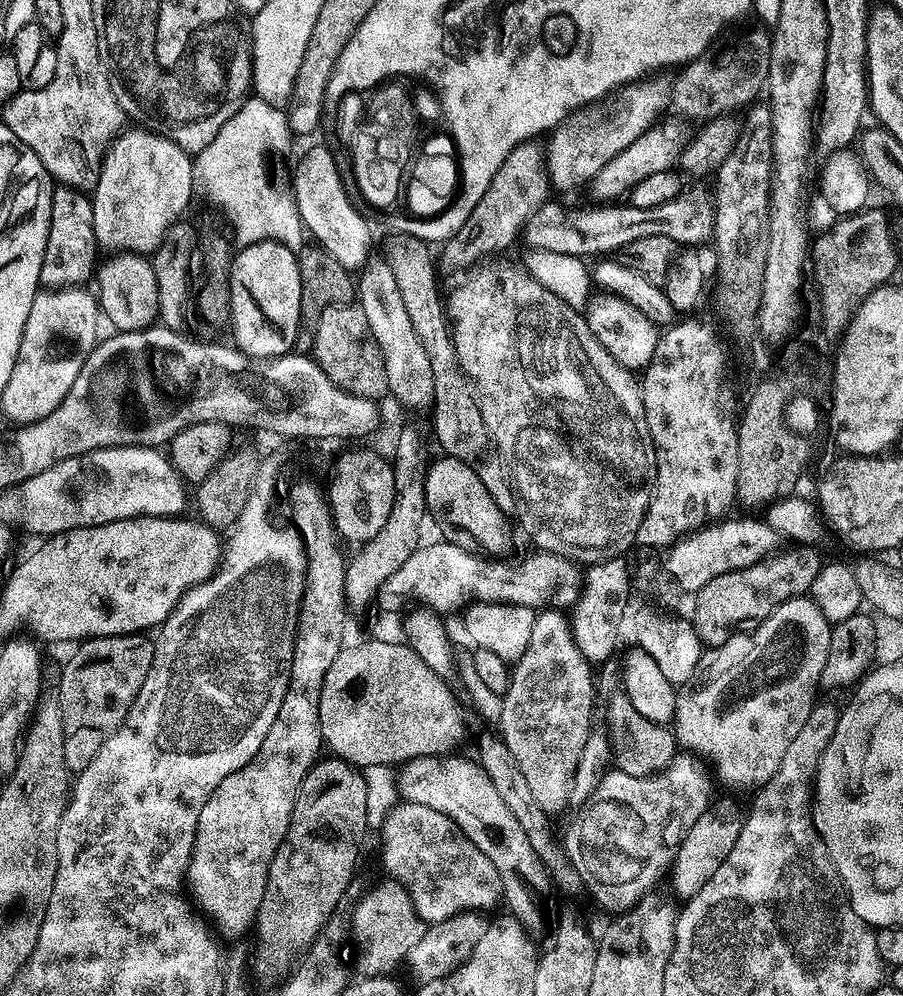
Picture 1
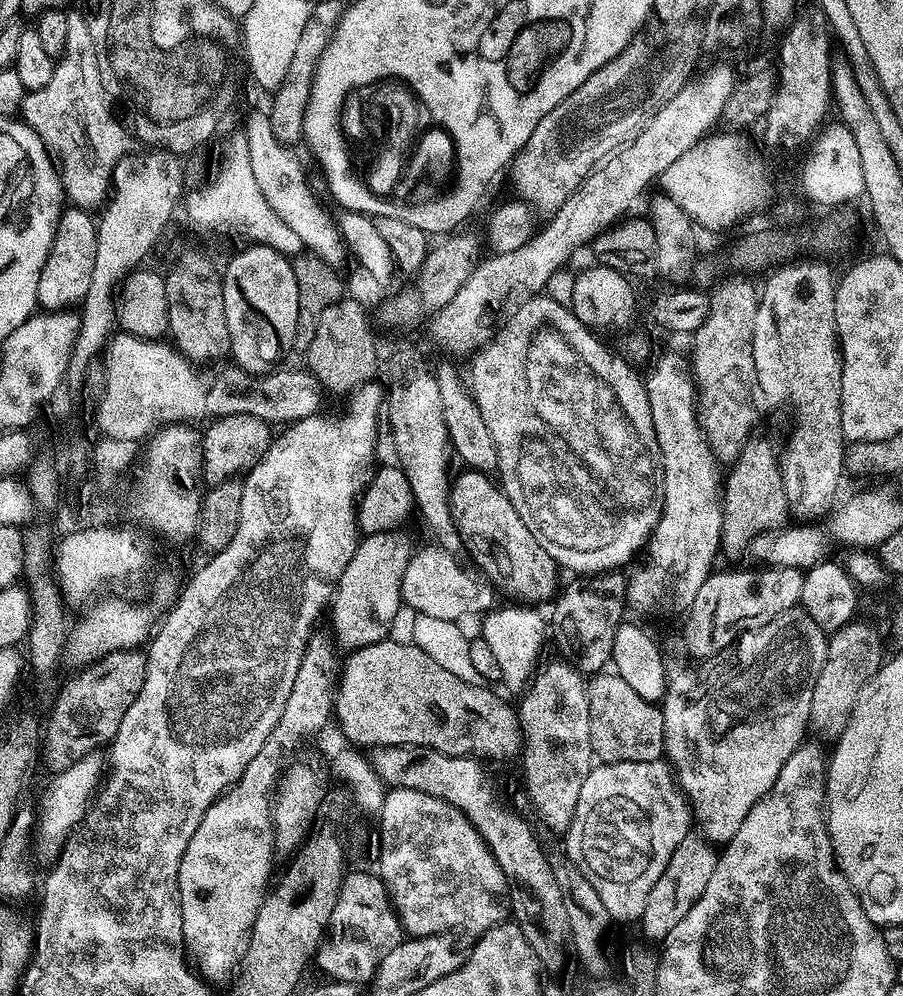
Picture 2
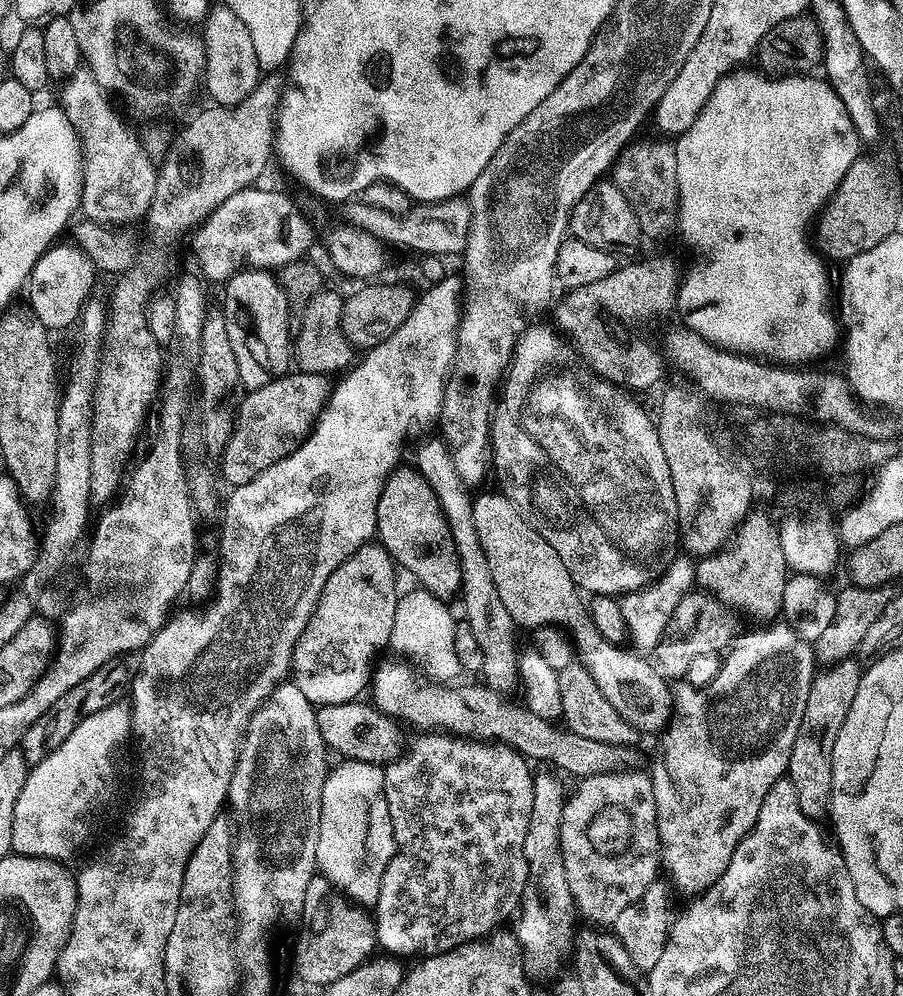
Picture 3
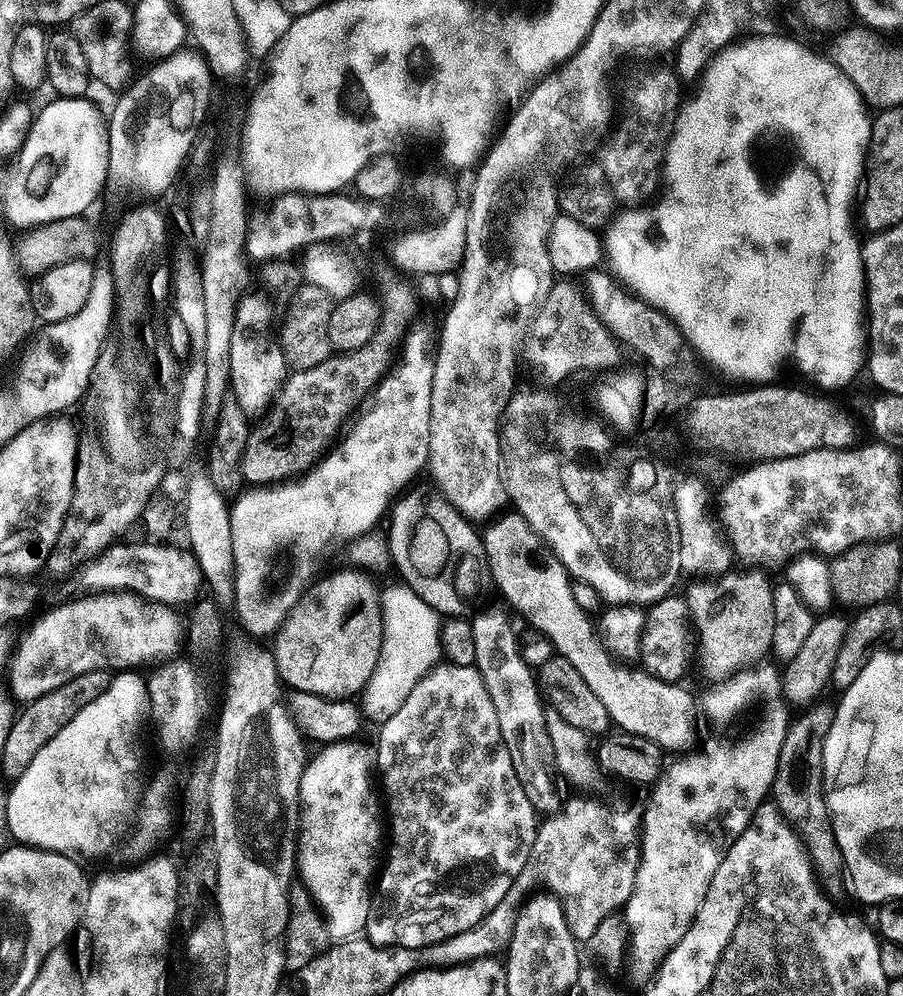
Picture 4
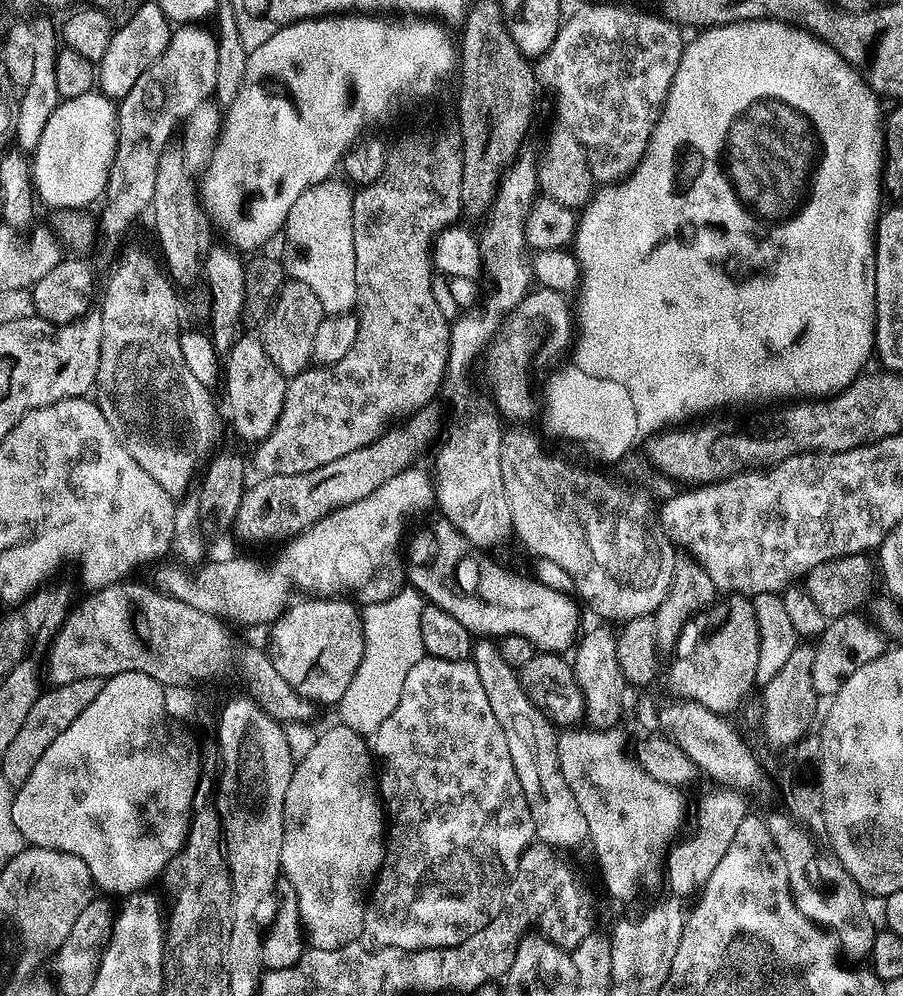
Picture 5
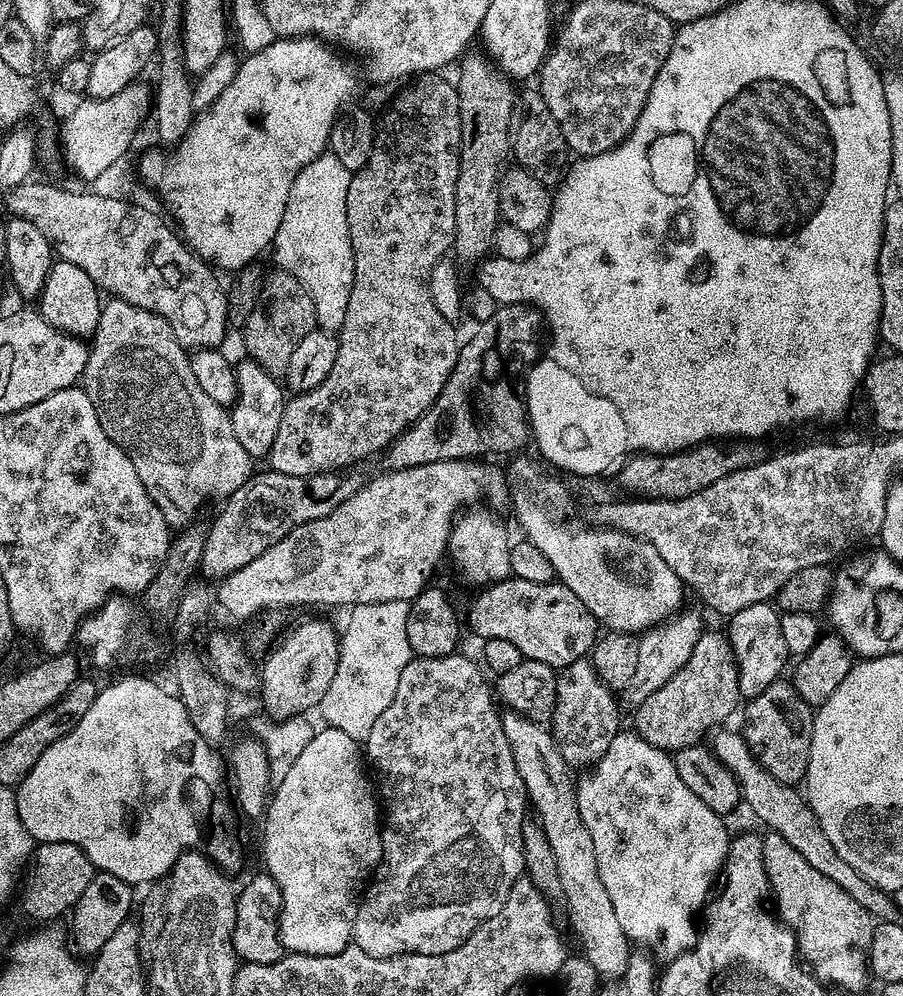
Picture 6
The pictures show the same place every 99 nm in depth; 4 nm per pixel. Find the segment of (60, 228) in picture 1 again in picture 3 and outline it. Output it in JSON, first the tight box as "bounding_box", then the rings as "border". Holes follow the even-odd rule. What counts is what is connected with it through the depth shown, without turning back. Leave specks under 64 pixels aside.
{"bounding_box":[26,242,98,330],"border":[[[57,242],[46,249],[42,258],[34,262],[34,270],[30,270],[26,285],[26,297],[31,315],[42,326],[49,330],[68,328],[77,323],[87,300],[93,299],[92,287],[96,284],[98,271],[92,264],[92,259],[76,242],[63,244]]]}

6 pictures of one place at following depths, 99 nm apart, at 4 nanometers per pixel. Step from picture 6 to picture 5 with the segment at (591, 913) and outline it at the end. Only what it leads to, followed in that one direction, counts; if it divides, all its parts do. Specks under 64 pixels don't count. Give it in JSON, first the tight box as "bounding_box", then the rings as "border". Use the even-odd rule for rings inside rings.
{"bounding_box":[470,638,588,849],"border":[[[488,638],[475,641],[470,657],[473,666],[478,670],[478,678],[482,678],[482,687],[486,690],[486,698],[490,698],[490,706],[494,710],[494,718],[502,726],[502,734],[506,734],[506,742],[510,746],[510,758],[514,758],[514,770],[518,774],[518,782],[522,782],[522,790],[526,794],[526,802],[530,806],[532,821],[536,824],[535,839],[542,843],[551,844],[557,849],[572,848],[575,844],[585,843],[588,840],[586,818],[582,818],[582,810],[578,810],[578,802],[574,802],[574,794],[570,794],[570,786],[566,786],[566,778],[558,762],[558,735],[557,729],[551,720],[544,715],[544,711],[528,697],[528,694],[517,669],[506,662],[500,653],[499,643]]]}

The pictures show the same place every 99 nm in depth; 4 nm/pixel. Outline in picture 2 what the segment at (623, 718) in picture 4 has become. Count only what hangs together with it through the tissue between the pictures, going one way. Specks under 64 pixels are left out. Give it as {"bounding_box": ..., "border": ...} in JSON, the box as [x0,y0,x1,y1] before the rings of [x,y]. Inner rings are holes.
{"bounding_box":[448,470,558,606],"border":[[[464,470],[460,477],[453,479],[448,493],[450,498],[450,510],[454,518],[454,526],[460,535],[460,543],[463,551],[472,552],[472,560],[478,567],[484,571],[484,576],[501,592],[504,596],[509,596],[509,601],[519,602],[524,606],[539,605],[539,600],[551,601],[557,595],[558,584],[556,588],[556,572],[558,565],[542,546],[538,546],[538,538],[526,530],[526,522],[518,518],[518,510],[506,498],[504,489],[491,475],[475,470]]]}

